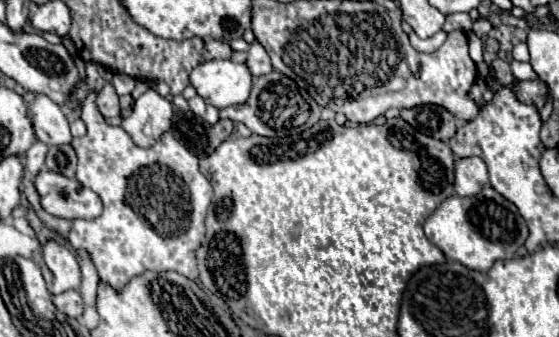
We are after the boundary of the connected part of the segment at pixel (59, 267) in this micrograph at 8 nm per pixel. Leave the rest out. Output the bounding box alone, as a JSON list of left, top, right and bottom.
[44,241,82,295]

